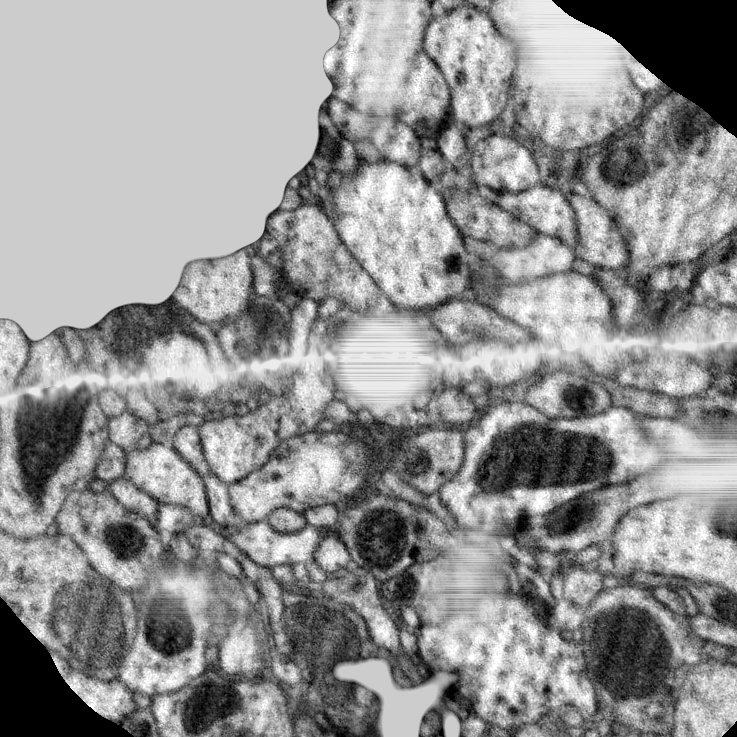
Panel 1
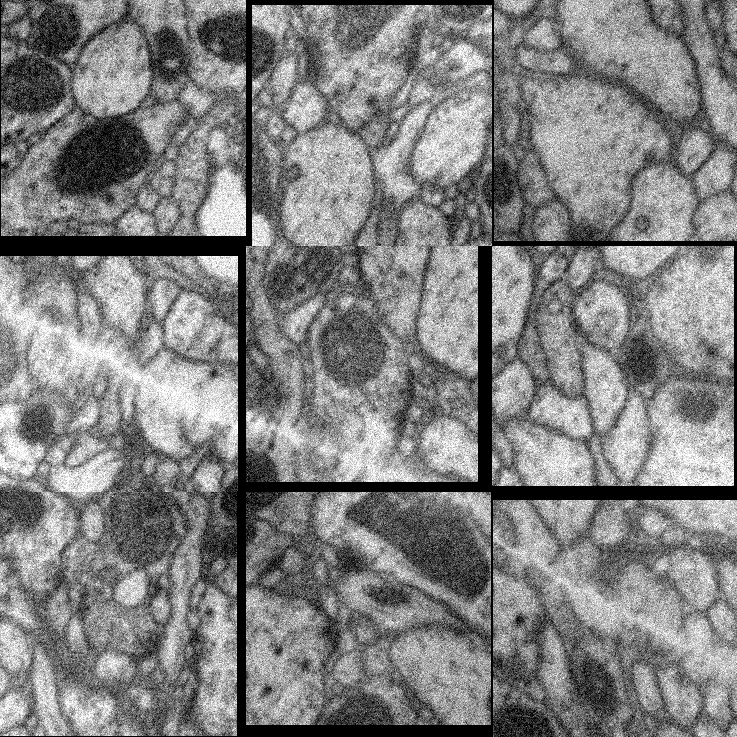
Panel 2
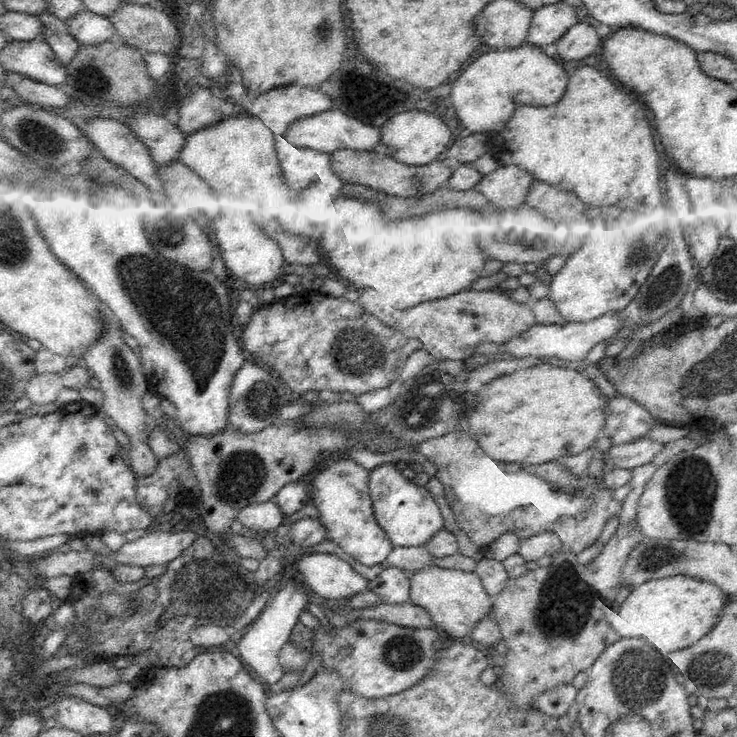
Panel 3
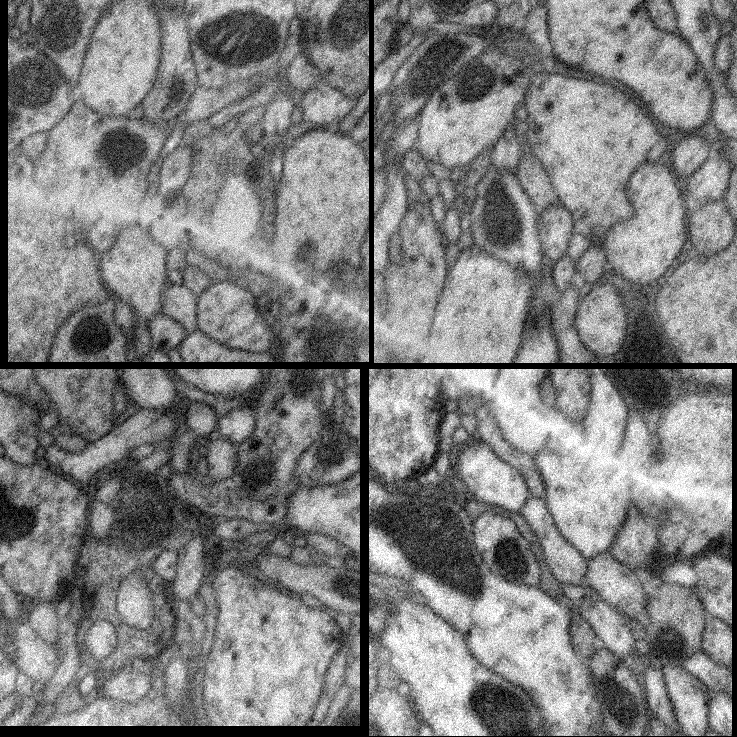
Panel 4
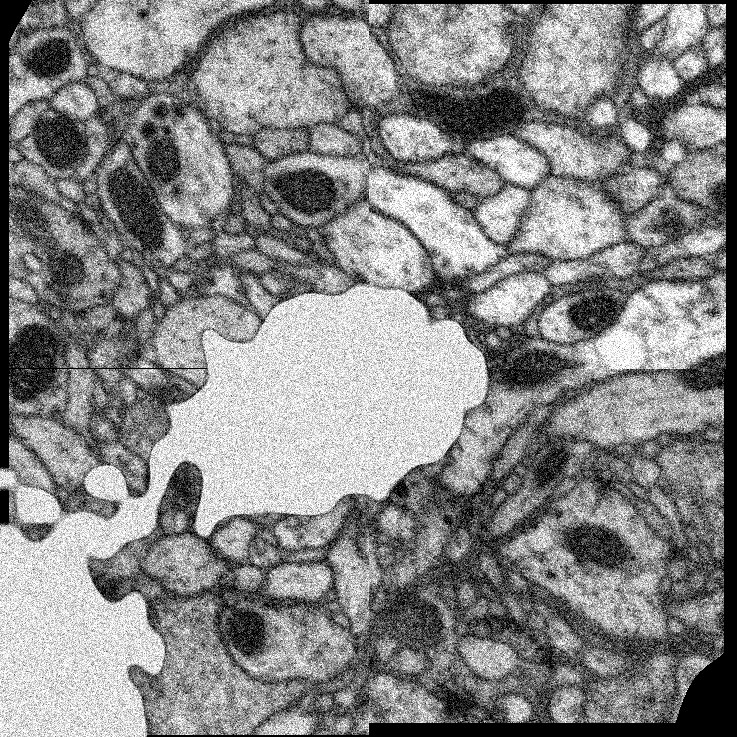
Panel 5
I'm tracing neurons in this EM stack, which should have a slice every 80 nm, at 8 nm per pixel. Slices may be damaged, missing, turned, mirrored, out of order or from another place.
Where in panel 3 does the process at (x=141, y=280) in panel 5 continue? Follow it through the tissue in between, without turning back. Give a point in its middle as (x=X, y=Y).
(x=624, y=420)

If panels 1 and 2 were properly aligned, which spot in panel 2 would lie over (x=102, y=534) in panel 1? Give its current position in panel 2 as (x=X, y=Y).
(x=38, y=301)

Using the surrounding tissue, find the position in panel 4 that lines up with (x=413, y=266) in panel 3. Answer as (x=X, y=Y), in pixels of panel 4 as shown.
(x=474, y=309)

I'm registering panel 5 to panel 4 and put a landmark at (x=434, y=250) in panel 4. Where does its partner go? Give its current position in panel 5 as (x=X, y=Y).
(x=302, y=262)

